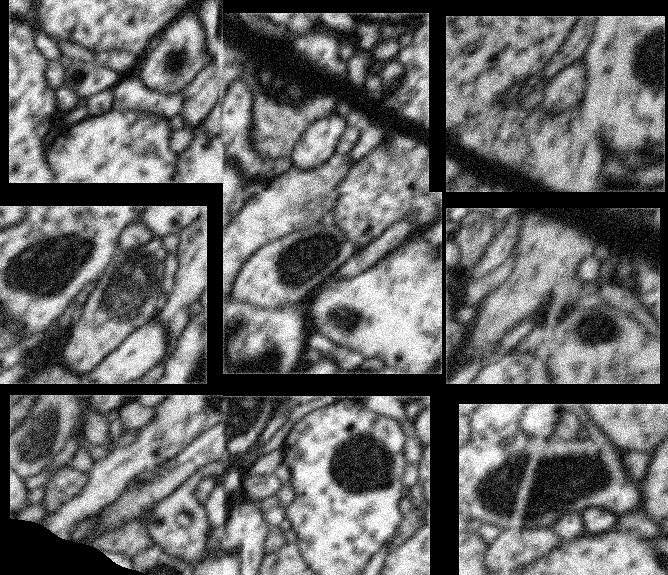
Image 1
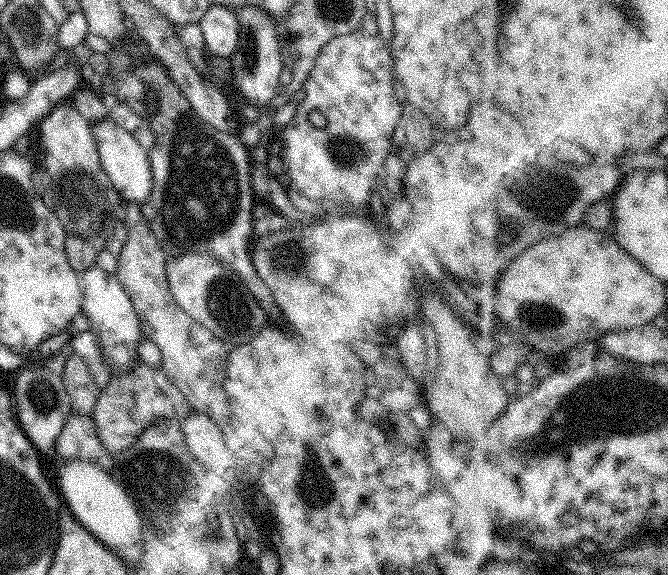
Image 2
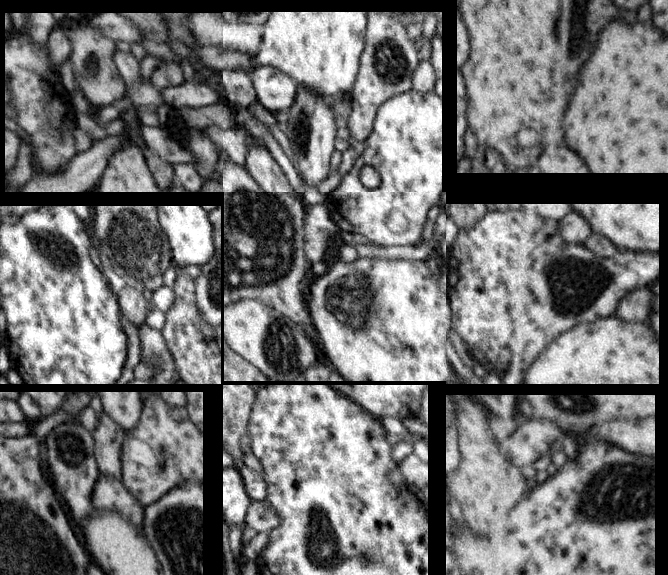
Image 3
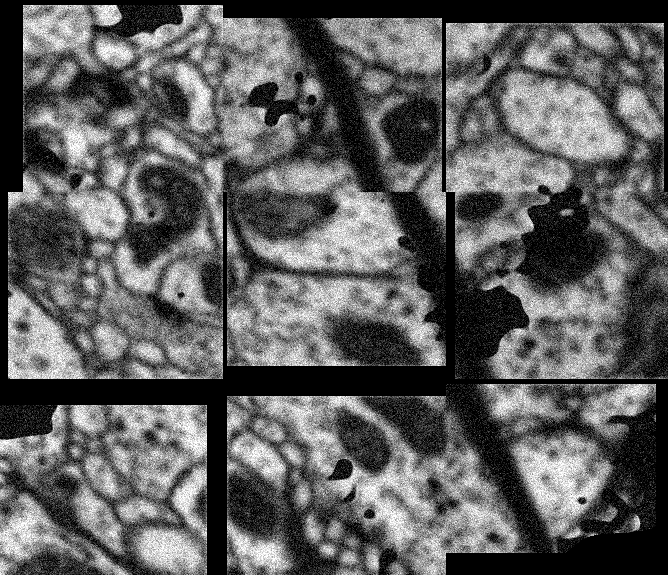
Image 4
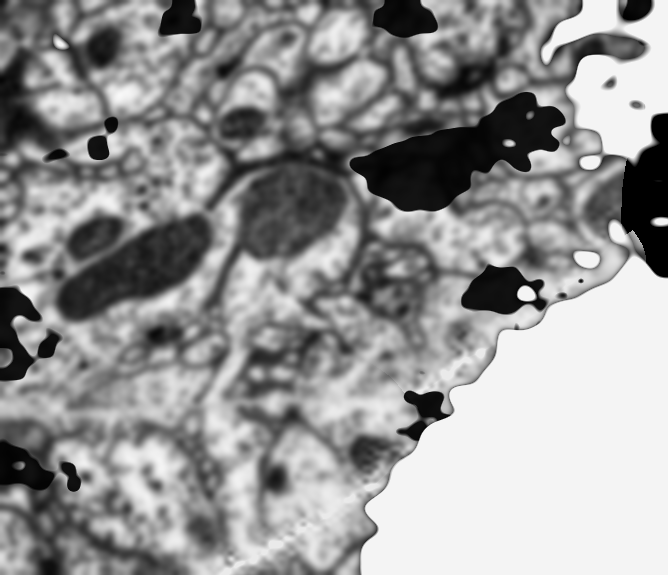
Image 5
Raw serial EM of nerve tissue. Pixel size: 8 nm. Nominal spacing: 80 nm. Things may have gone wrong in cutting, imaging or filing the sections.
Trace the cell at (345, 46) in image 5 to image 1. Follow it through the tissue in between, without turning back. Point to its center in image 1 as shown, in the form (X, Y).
(132, 358)

